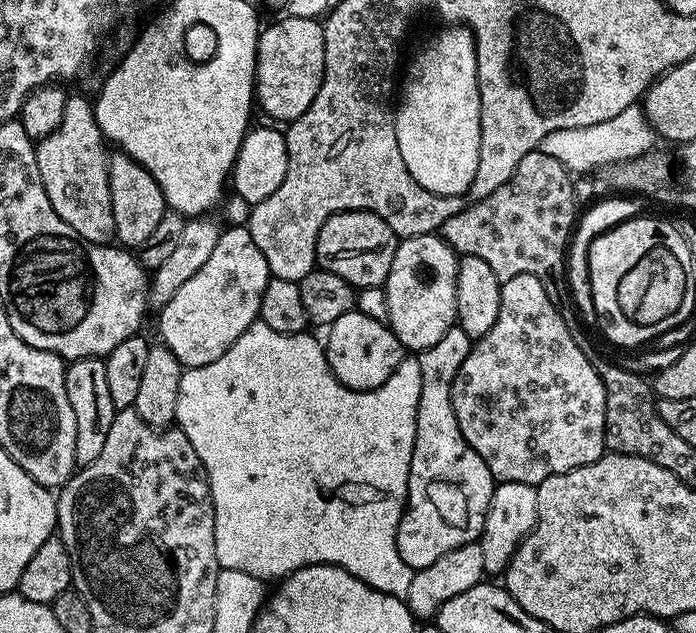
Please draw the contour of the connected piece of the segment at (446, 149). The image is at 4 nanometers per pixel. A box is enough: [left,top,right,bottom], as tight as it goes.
[396,26,480,196]

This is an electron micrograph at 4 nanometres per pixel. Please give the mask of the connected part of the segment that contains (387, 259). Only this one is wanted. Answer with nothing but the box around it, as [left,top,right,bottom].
[316,212,398,288]

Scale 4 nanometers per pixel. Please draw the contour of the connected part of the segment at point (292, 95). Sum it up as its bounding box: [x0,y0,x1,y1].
[254,15,325,124]

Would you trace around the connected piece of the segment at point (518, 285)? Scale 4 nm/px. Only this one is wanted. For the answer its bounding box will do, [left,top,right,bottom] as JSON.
[452,274,606,486]

